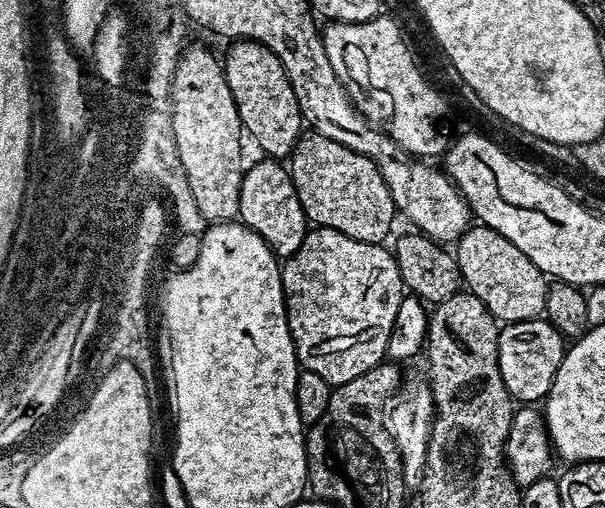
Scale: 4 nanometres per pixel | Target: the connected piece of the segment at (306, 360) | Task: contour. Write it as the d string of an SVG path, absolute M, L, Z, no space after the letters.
M322 226L309 229L308 233L304 235L302 244L291 251L293 254L288 259L283 259L280 279L284 285L284 307L288 310L288 327L296 349L296 361L303 369L318 372L318 376L322 376L322 380L326 380L333 388L354 380L354 376L362 376L362 372L379 366L381 362L385 361L390 340L390 328L394 328L394 316L398 316L398 304L402 304L402 300L406 297L406 287L398 272L395 253L389 247L387 250L386 247L387 245L375 242L354 240L342 232L334 232L330 228Z

